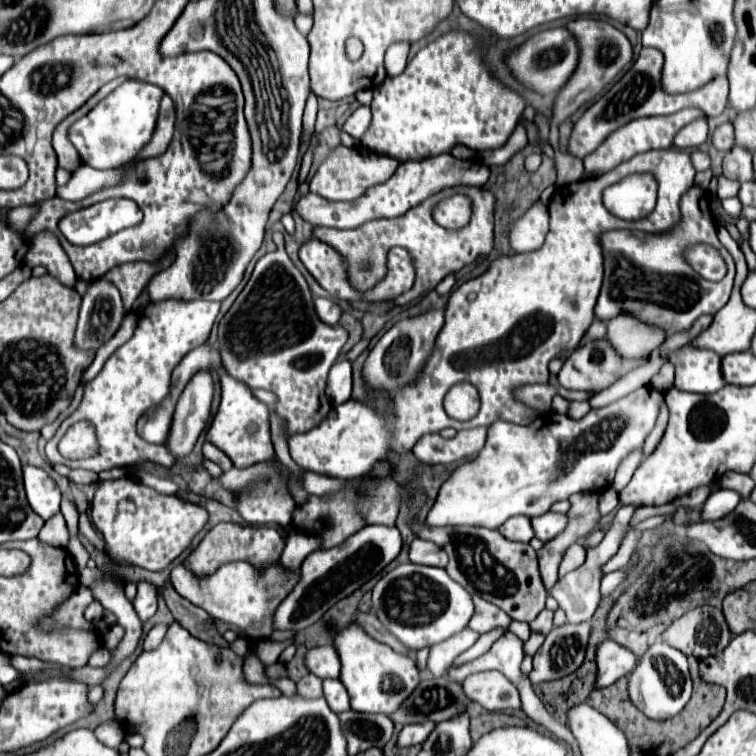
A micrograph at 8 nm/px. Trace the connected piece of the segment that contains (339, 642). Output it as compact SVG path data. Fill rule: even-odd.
M351 621L345 629L341 629L333 637L333 647L337 649L341 661L341 675L339 681L345 685L351 709L361 713L393 713L405 701L405 697L417 687L419 671L415 667L415 657L405 657L395 653L385 643L375 641L371 635L365 633L357 621Z

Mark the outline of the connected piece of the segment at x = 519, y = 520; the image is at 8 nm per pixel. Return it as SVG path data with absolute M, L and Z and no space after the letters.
M517 515L517 517L507 519L501 527L497 527L497 531L503 537L507 537L511 541L519 541L519 543L529 543L529 539L533 537L531 519L529 517L523 517L523 515Z

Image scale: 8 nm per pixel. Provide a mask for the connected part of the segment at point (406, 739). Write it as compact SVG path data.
M415 723L415 725L405 725L399 735L397 735L397 747L411 747L417 743L423 743L429 737L429 731L433 731L435 723Z

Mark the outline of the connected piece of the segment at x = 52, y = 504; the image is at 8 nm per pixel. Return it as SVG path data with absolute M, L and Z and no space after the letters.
M33 465L23 467L23 479L25 479L25 491L31 509L43 519L55 515L61 505L61 491L57 483L43 469Z

